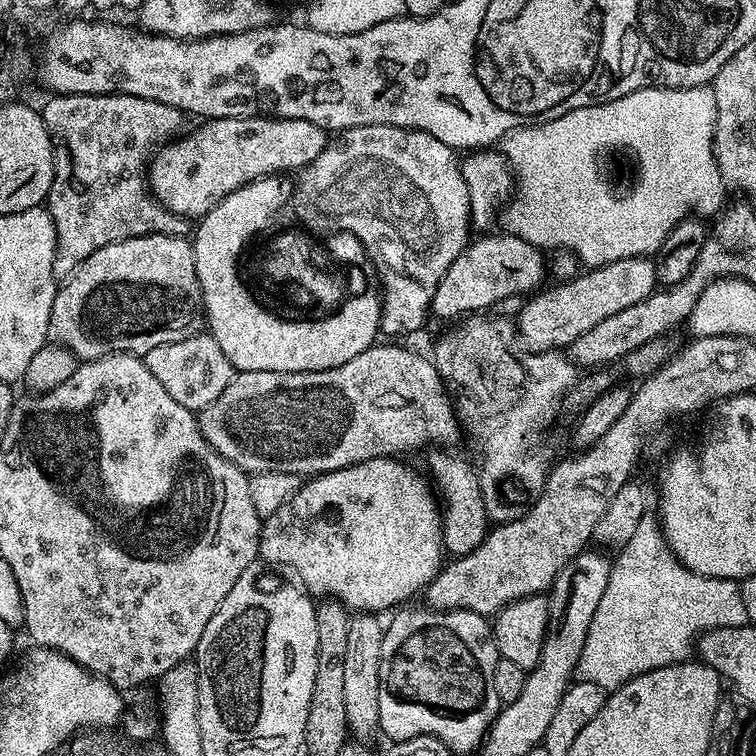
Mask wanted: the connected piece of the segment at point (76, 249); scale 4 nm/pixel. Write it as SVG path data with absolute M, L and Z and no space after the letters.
M56 94L51 99L52 101L42 108L42 115L56 157L56 173L48 191L46 207L56 231L54 274L57 281L67 280L74 269L82 262L86 262L86 258L90 258L94 250L102 250L102 246L110 246L114 242L139 236L187 237L190 232L189 221L174 214L169 208L163 208L152 195L146 179L146 169L154 149L181 135L180 127L186 120L185 113L157 100L123 94L110 96Z

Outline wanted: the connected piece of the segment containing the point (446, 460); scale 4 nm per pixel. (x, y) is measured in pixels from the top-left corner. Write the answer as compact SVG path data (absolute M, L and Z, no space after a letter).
M432 450L428 456L428 472L432 475L435 495L442 505L440 538L442 548L451 557L464 556L473 552L484 541L490 531L490 517L484 508L486 489L480 485L477 469L472 468L452 450Z

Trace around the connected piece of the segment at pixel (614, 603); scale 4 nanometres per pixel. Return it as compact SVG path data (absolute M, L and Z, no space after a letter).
M645 514L641 518L640 523L635 527L634 534L630 540L619 546L612 560L612 569L610 576L606 582L606 588L602 590L602 598L598 601L597 609L594 610L594 616L590 618L590 628L586 634L585 645L582 646L582 652L576 663L576 671L574 673L576 680L585 680L586 682L594 682L598 686L602 686L605 690L615 690L632 680L635 676L646 674L650 670L658 670L662 666L670 666L671 664L681 663L685 659L684 656L688 651L693 651L694 645L699 637L705 632L712 632L716 628L743 628L749 623L748 608L744 605L744 596L740 593L741 585L734 580L723 580L722 578L714 578L713 576L703 576L694 570L690 570L677 558L671 550L668 549L668 544L664 541L664 533L661 529L659 519L655 515Z

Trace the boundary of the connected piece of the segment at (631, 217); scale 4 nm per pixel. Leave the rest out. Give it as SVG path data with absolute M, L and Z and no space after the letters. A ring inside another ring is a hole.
M699 84L693 88L634 90L617 100L582 106L509 132L502 141L502 155L512 170L514 195L498 216L504 223L503 231L509 236L520 236L541 250L571 252L588 268L601 268L622 258L651 257L659 253L666 234L670 234L680 220L689 219L693 214L700 218L715 217L722 205L720 180L708 149L712 119L712 93ZM608 148L628 148L632 155L636 177L625 192L616 188L615 182L608 177Z

